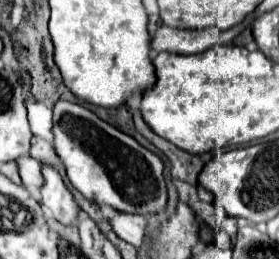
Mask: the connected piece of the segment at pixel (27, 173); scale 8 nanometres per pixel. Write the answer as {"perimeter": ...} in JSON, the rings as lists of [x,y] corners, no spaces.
{"perimeter":[[[20,157],[18,161],[18,173],[22,177],[22,183],[26,187],[40,189],[42,187],[42,175],[40,175],[40,163],[32,157]]]}

